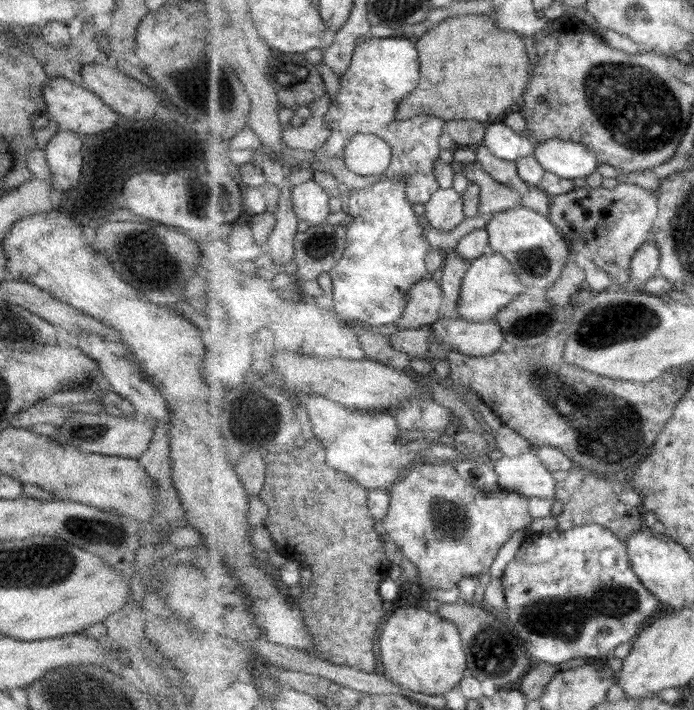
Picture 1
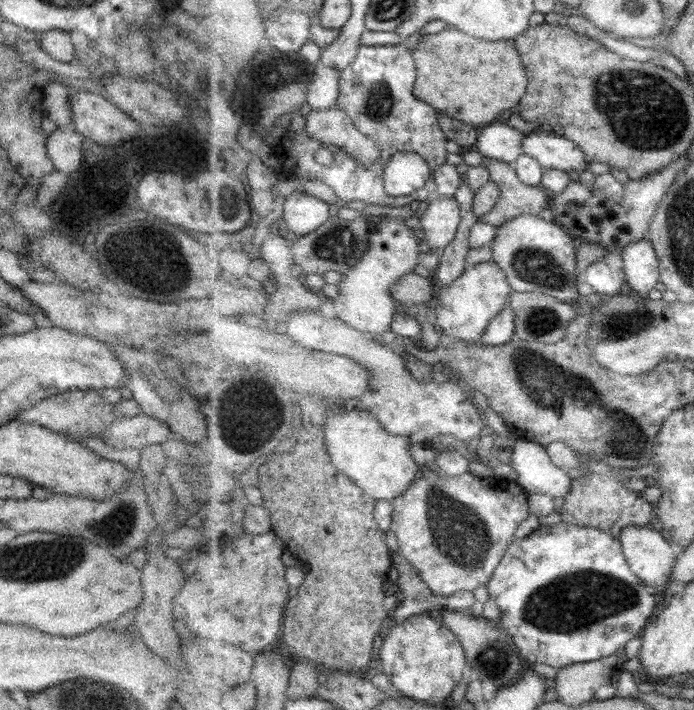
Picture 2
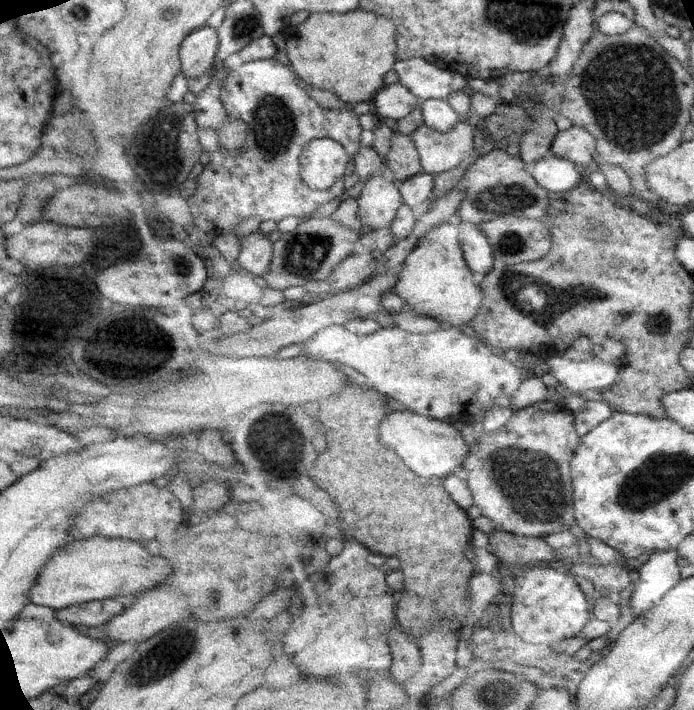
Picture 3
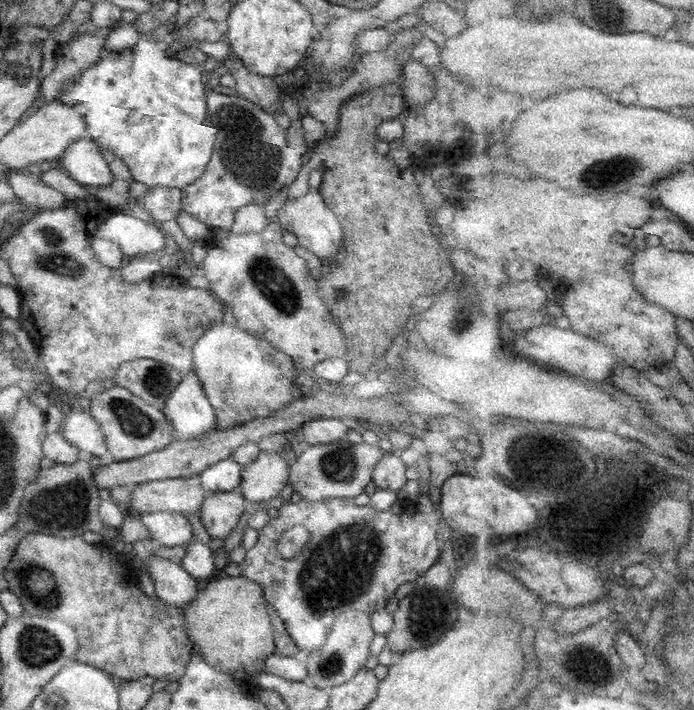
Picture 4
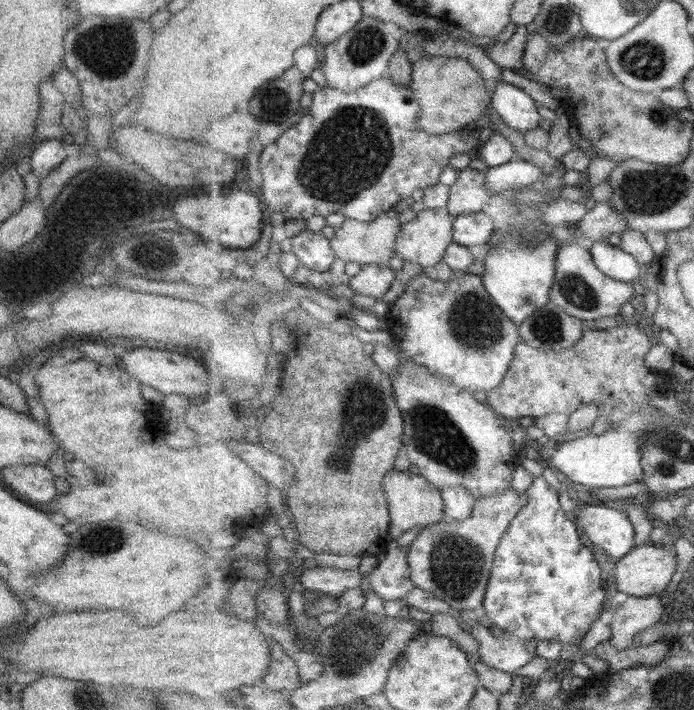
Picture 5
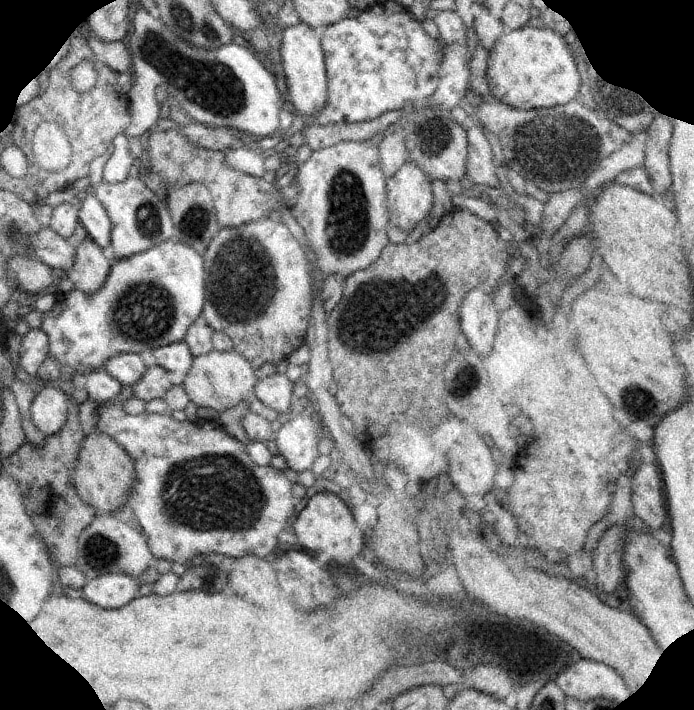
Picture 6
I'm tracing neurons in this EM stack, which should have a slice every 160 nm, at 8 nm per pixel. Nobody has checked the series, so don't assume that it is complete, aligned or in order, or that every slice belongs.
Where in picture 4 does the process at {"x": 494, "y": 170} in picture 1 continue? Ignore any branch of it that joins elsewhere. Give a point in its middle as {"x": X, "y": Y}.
{"x": 174, "y": 495}

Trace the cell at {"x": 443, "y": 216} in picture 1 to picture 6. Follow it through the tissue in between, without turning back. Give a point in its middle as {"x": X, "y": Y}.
{"x": 219, "y": 378}

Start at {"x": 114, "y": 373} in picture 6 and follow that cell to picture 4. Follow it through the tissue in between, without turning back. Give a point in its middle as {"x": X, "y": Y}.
{"x": 168, "y": 528}

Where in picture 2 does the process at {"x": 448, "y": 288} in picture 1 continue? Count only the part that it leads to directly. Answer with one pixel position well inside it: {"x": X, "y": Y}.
{"x": 456, "y": 257}

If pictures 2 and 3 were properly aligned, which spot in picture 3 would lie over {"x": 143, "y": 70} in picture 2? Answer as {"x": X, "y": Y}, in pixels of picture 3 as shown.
{"x": 44, "y": 179}

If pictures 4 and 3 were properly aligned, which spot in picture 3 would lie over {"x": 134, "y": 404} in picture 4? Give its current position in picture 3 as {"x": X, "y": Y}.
{"x": 525, "y": 214}

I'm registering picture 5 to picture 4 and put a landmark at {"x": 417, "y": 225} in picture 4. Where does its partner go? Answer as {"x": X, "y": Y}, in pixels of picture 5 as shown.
{"x": 291, "y": 489}

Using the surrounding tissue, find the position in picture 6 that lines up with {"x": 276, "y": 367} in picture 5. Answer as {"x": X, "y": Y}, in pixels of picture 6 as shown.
{"x": 404, "y": 399}

